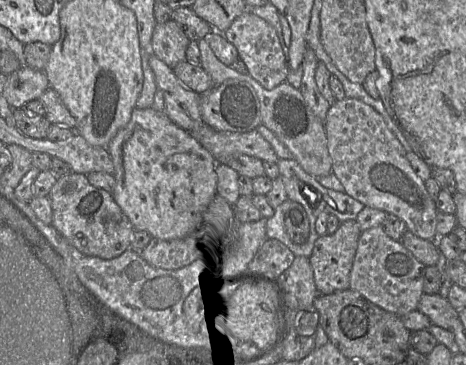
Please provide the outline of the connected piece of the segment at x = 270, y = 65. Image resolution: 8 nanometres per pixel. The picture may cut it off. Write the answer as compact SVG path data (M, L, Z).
M246 11L233 21L224 32L224 36L237 48L239 58L245 63L248 74L262 87L272 90L286 82L288 63L275 29L264 19Z

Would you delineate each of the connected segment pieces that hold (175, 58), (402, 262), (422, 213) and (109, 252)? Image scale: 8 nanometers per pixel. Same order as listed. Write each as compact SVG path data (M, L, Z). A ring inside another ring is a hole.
M175 20L156 23L151 39L151 53L173 69L178 63L186 60L190 41Z
M382 225L361 232L350 272L350 289L359 292L378 307L397 316L417 310L423 291L425 266L401 241L390 238Z
M345 97L336 100L328 110L324 121L328 152L332 159L332 173L342 183L346 194L365 206L380 209L402 219L407 230L414 235L437 241L436 215L438 209L423 181L413 170L406 156L406 150L389 130L382 116L371 106L357 98Z
M72 172L57 178L47 196L52 206L51 225L81 253L113 259L131 246L135 230L130 220L115 202L112 194L91 185L85 174Z

